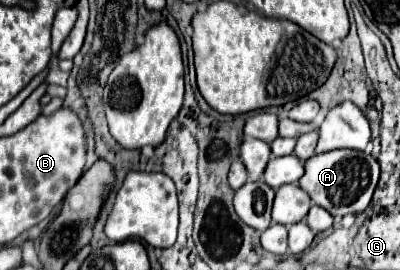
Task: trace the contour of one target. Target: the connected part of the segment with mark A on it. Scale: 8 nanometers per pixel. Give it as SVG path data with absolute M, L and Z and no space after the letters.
M334 149L322 155L314 155L304 163L300 187L316 205L324 207L332 217L344 217L348 213L362 213L368 207L378 185L378 177L380 165L372 155L354 149Z

